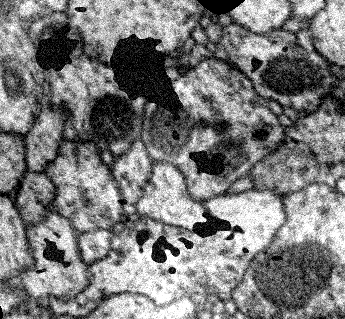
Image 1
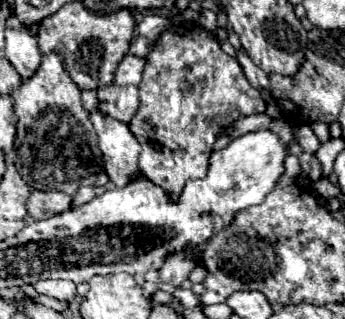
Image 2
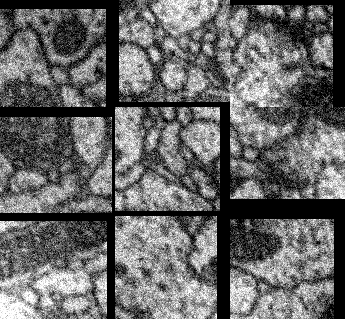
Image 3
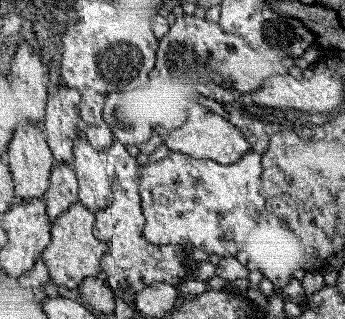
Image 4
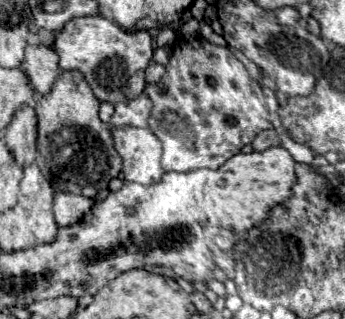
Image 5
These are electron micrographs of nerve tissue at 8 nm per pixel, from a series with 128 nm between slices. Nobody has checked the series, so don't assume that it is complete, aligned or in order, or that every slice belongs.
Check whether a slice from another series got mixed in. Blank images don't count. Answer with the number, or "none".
none

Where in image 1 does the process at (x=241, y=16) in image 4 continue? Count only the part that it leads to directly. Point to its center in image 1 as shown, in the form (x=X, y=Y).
(x=283, y=72)

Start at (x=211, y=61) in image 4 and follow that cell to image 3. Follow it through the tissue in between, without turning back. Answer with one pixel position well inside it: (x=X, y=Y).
(x=142, y=263)

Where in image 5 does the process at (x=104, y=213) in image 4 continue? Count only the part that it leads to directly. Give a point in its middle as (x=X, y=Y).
(x=70, y=210)

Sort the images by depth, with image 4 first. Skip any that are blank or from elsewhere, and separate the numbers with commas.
4, 1, 5, 2, 3

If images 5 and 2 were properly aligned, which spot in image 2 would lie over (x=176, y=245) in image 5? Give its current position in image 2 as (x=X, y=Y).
(x=151, y=248)

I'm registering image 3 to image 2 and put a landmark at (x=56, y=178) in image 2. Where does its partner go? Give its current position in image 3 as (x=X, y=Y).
(x=38, y=164)

